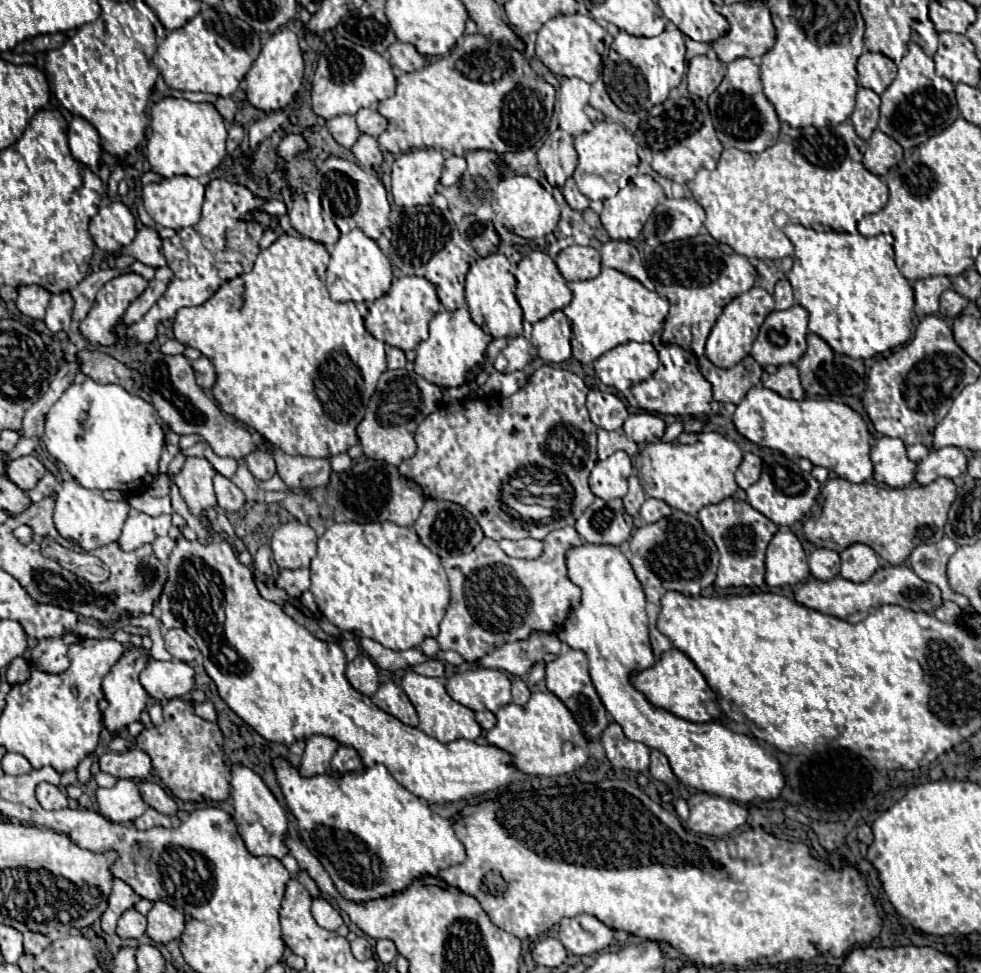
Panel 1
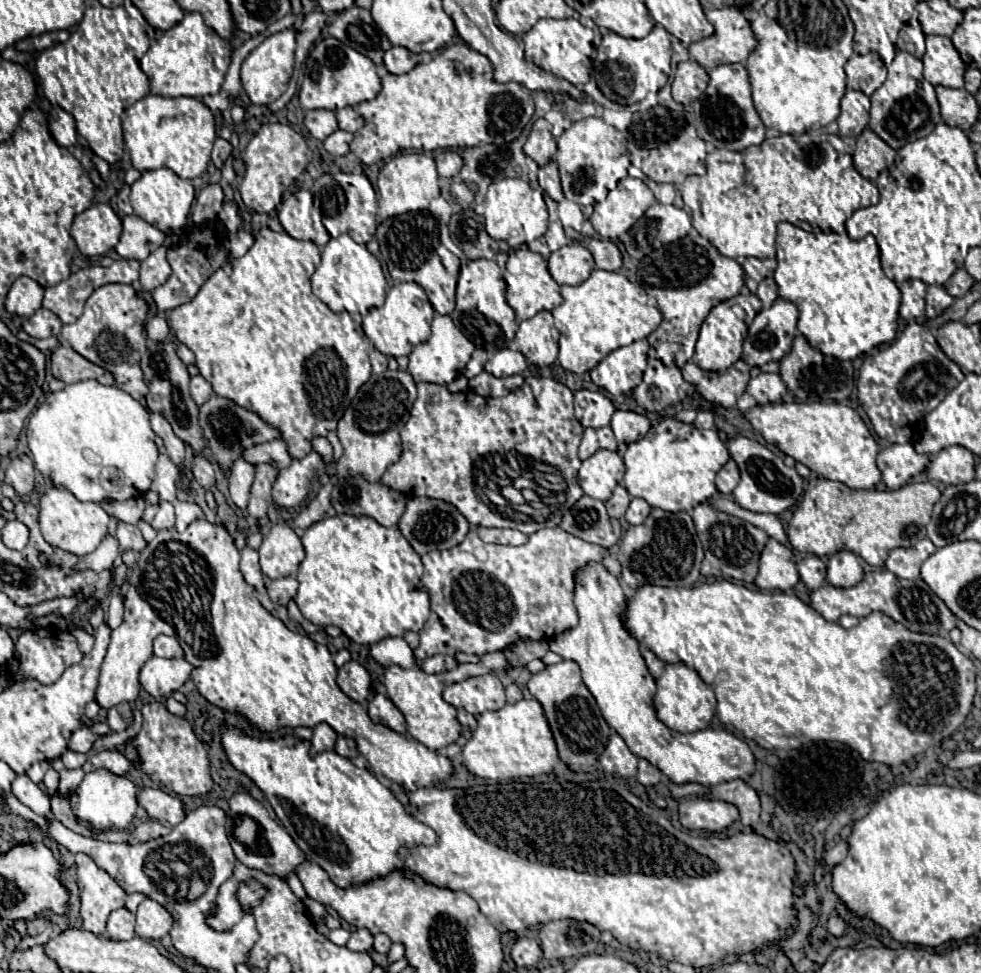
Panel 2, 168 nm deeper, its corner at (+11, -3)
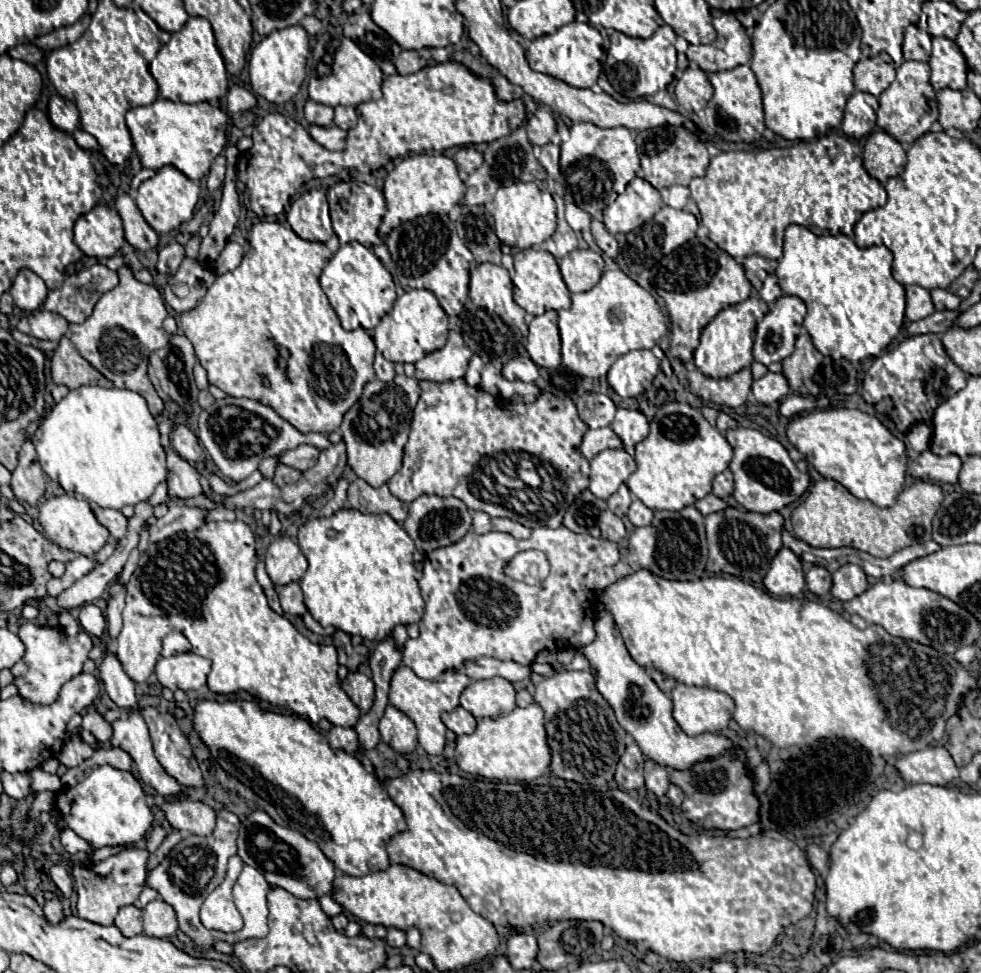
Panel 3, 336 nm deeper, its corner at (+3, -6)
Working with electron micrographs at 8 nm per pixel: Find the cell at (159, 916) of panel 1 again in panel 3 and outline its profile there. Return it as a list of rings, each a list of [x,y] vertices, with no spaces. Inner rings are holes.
[[[158,898],[150,902],[142,912],[144,912],[144,934],[154,938],[170,938],[176,934],[178,930],[176,912],[164,900]]]

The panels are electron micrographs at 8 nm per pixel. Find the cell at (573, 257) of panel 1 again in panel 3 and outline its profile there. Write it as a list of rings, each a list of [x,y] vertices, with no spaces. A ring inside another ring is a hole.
[[[574,250],[560,262],[564,282],[570,292],[586,292],[598,284],[604,272],[604,260],[592,250]]]

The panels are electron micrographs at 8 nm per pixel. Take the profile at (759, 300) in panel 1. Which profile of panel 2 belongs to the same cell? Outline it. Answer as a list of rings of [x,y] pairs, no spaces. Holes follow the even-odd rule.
[[[742,291],[736,297],[718,303],[702,323],[700,337],[698,337],[695,353],[691,360],[698,363],[698,367],[704,371],[726,371],[730,365],[734,365],[740,359],[742,341],[746,337],[746,331],[748,331],[754,315],[760,311],[762,311],[762,301],[756,295],[752,295],[750,291]]]

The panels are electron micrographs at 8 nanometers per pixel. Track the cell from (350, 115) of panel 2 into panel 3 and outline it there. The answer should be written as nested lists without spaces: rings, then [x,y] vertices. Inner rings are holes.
[[[336,106],[334,108],[334,124],[342,130],[350,130],[356,124],[356,108],[354,106]]]

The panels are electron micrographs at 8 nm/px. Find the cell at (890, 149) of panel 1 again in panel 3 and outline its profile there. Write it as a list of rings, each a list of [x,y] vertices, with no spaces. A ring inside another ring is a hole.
[[[882,130],[872,132],[868,136],[864,146],[864,168],[872,178],[886,184],[888,178],[902,174],[904,166],[906,152],[898,140],[894,140],[890,134]]]

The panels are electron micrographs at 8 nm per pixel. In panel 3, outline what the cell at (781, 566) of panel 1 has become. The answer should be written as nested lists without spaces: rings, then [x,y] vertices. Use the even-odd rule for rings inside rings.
[[[782,548],[764,576],[764,586],[772,596],[798,596],[806,586],[802,560],[790,548]]]

